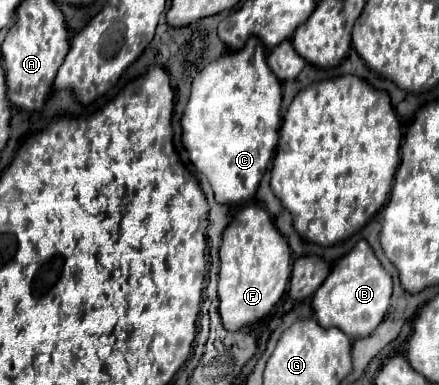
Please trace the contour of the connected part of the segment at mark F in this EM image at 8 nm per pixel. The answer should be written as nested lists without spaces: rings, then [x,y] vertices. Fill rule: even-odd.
[[[249,204],[241,208],[225,228],[219,258],[219,314],[225,328],[235,332],[265,318],[281,300],[289,282],[291,250],[287,240],[271,222],[271,216],[261,206]]]

